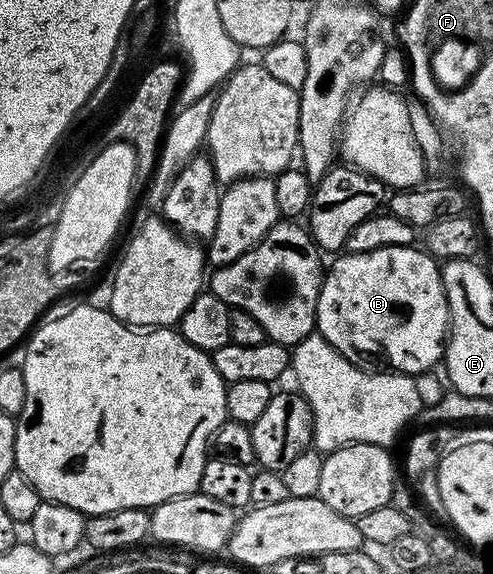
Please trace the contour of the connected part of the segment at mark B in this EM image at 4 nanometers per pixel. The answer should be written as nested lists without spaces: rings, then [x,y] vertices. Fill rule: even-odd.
[[[417,246],[409,247],[385,247],[384,249],[372,249],[368,253],[342,253],[337,256],[338,259],[334,264],[329,264],[328,270],[325,272],[322,280],[322,288],[320,289],[320,297],[316,305],[316,331],[317,334],[325,337],[340,354],[350,357],[353,356],[353,351],[363,351],[366,355],[379,355],[384,362],[387,363],[387,368],[393,369],[395,372],[403,375],[413,375],[421,377],[429,367],[439,366],[440,360],[444,355],[444,348],[450,330],[450,310],[448,309],[448,301],[444,293],[444,285],[442,284],[442,272],[440,270],[439,260],[425,250],[419,249]]]

